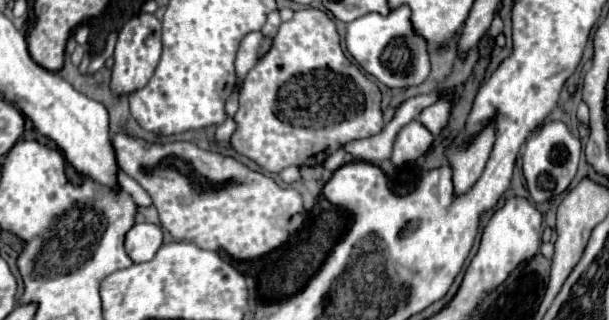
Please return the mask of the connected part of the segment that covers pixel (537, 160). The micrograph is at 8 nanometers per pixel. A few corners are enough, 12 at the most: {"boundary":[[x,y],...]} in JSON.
{"boundary":[[563,122],[543,124],[521,152],[535,202],[573,180],[581,142]]}

